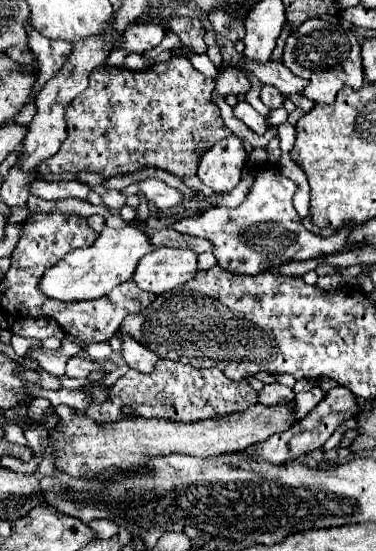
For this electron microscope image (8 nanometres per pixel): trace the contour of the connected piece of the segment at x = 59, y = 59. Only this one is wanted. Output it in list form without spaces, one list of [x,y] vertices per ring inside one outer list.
[[[27,26],[29,32],[29,46],[31,52],[37,56],[39,71],[37,72],[37,82],[33,86],[33,95],[36,96],[51,79],[69,60],[73,46],[69,42],[51,42],[49,38],[43,38],[39,32],[35,32],[33,26]]]

